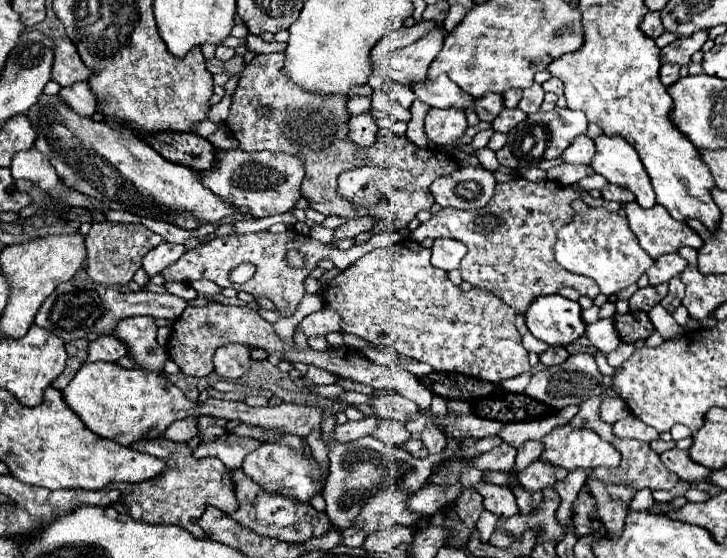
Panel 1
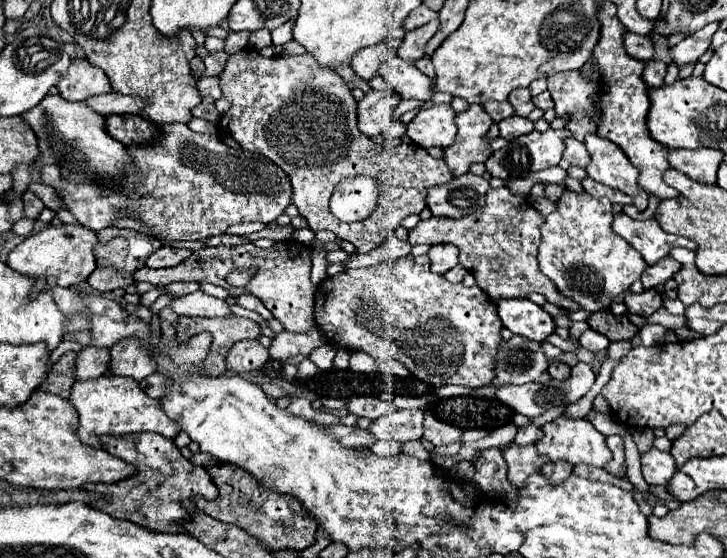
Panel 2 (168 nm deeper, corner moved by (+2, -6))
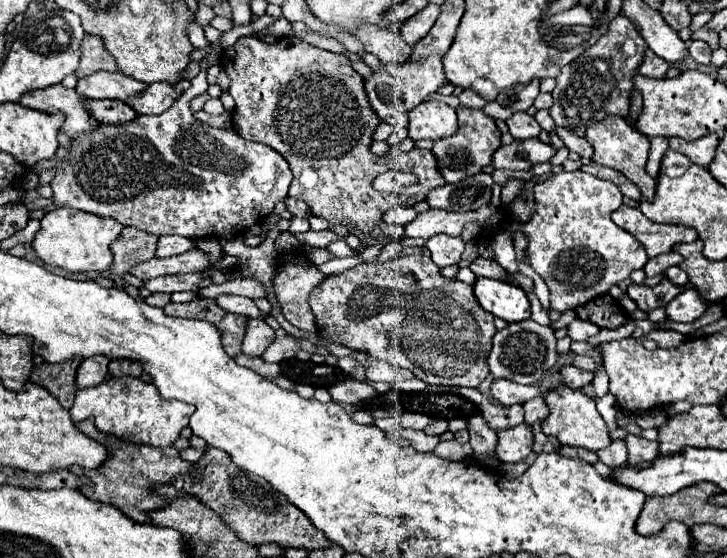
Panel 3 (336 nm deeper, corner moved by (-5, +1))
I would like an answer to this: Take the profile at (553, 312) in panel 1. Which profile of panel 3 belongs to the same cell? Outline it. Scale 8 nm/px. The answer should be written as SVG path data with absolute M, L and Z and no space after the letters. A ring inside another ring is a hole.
M475 278L473 294L485 312L505 322L521 322L531 316L529 300L519 286L511 286L493 278Z

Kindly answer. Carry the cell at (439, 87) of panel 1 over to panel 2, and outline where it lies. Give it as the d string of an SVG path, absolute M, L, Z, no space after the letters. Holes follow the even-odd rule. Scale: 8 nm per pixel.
M398 57L388 59L380 67L380 75L400 93L402 99L416 99L422 103L430 103L434 87L432 79L418 71L412 63L404 63Z

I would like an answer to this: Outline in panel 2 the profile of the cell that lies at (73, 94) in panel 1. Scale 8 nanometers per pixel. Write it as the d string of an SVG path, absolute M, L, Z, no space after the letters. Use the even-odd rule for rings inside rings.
M106 93L106 95L94 95L84 101L90 109L94 109L98 115L114 115L114 113L138 113L144 107L144 101L130 95L120 93Z

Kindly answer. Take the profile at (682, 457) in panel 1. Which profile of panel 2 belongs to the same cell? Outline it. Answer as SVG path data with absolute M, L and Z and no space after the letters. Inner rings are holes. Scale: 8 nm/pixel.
M650 449L642 455L642 475L648 485L666 485L674 477L676 469L678 467L670 453Z

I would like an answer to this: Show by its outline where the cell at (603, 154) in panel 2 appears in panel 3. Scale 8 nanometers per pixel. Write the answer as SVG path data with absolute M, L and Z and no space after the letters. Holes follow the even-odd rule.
M607 116L605 120L601 120L599 124L593 124L591 128L585 130L585 140L593 146L595 154L593 154L593 162L601 164L601 166L611 166L615 170L621 170L621 174L625 174L631 182L635 182L641 190L641 194L647 200L653 200L655 196L655 178L651 178L647 174L646 163L650 148L649 137L641 134L636 128L631 126L625 120L621 120L619 116Z

